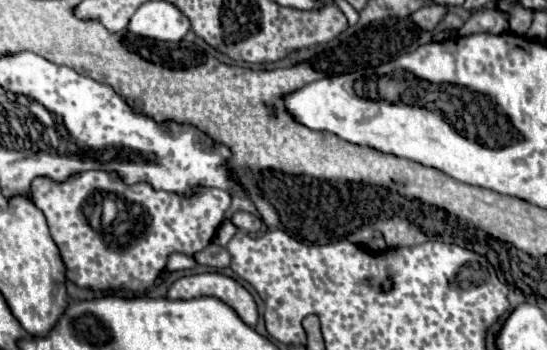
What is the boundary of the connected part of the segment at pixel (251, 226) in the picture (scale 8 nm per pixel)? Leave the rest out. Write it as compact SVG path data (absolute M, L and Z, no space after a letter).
M235 212L235 214L231 216L231 222L233 222L239 230L245 230L245 232L251 232L251 234L259 232L259 230L261 230L261 224L263 224L257 216L247 214L247 212Z

